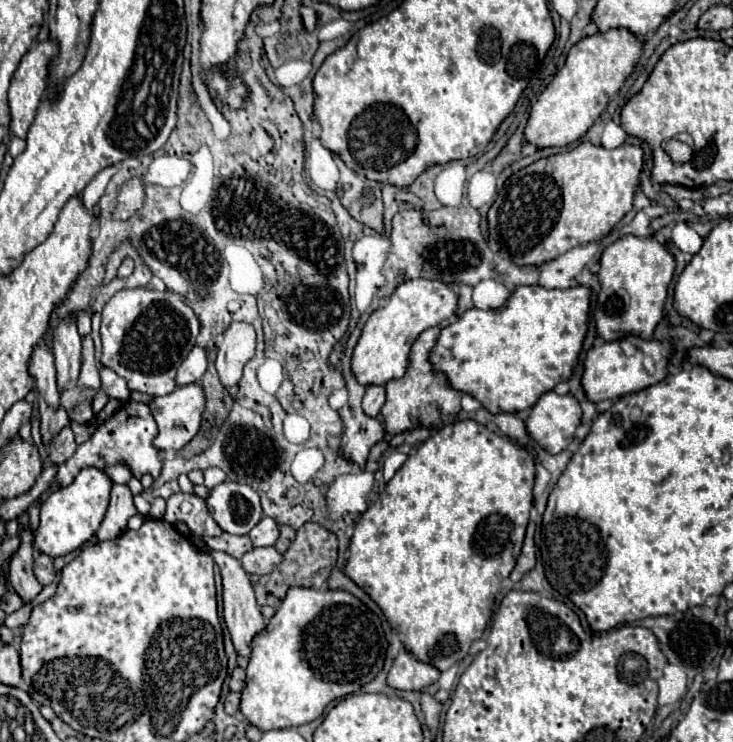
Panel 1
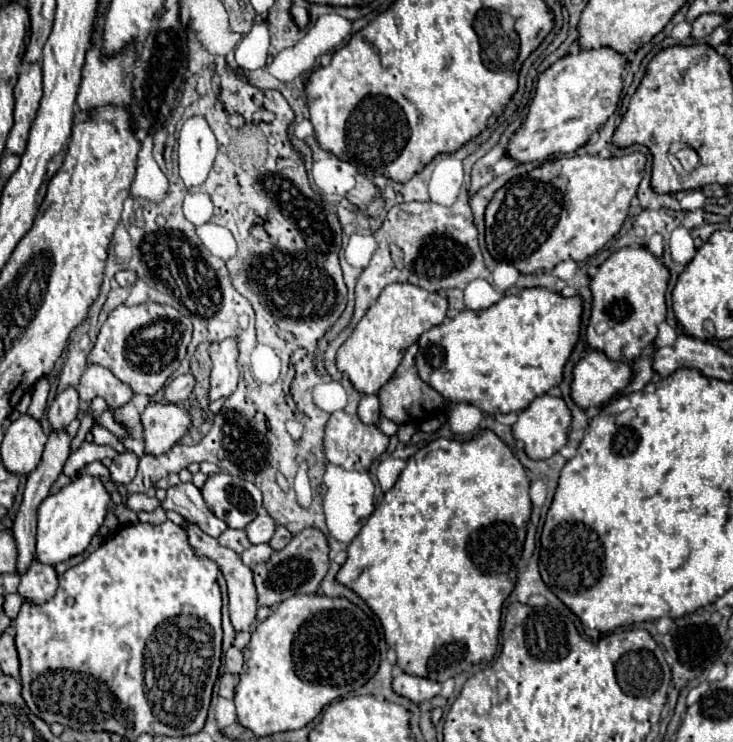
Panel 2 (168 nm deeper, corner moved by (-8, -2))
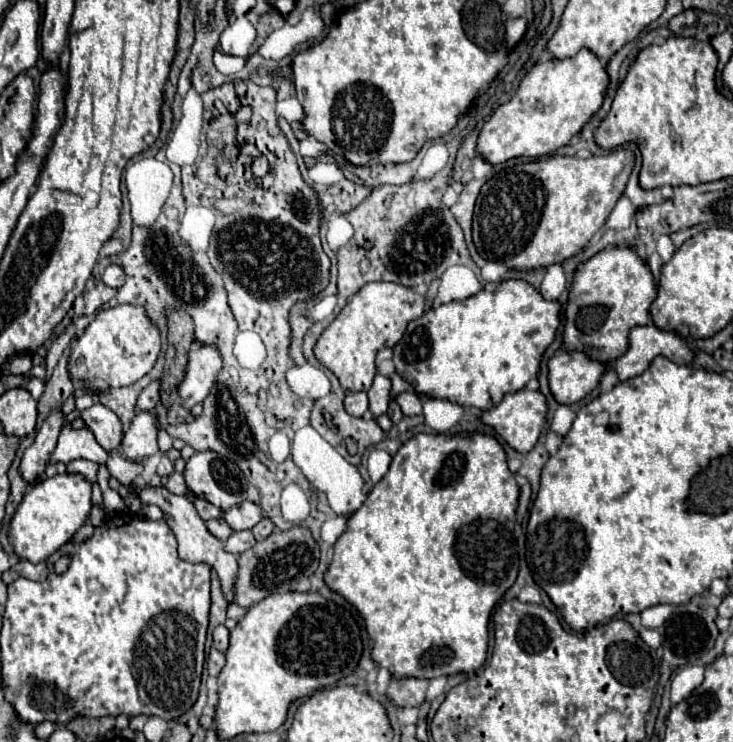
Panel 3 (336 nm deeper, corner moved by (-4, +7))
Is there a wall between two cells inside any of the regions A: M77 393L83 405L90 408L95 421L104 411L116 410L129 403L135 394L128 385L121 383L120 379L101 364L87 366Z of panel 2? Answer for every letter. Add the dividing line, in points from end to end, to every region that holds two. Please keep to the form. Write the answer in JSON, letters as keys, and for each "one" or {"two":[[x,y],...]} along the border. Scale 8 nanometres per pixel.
{"A":{"two":[[86,405],[95,396],[100,396],[108,408]]}}

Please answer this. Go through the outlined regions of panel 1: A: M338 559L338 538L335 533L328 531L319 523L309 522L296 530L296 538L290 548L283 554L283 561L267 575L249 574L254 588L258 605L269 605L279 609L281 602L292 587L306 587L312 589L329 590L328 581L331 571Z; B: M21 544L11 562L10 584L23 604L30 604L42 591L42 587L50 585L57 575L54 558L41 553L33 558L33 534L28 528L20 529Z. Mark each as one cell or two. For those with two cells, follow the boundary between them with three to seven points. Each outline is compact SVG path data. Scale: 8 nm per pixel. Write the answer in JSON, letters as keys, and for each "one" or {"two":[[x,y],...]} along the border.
{"A":"one","B":{"two":[[35,558],[32,564],[33,573],[35,578],[43,585]]}}

